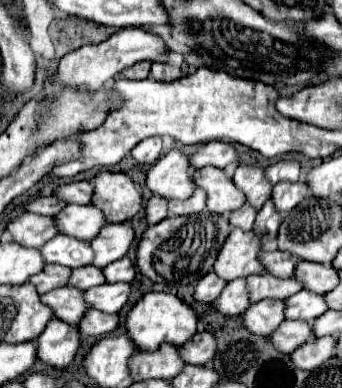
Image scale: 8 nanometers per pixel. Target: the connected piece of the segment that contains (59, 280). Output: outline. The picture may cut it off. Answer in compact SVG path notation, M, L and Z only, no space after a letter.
M45 265L45 269L39 275L33 275L29 279L29 283L33 283L37 287L37 291L49 293L57 287L65 287L69 285L69 277L71 277L71 269L63 267L63 265Z

